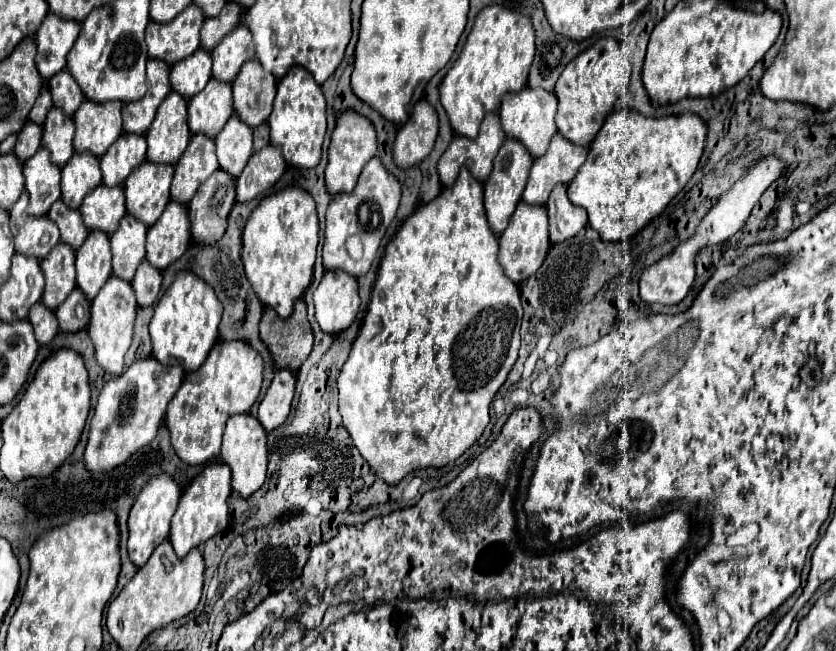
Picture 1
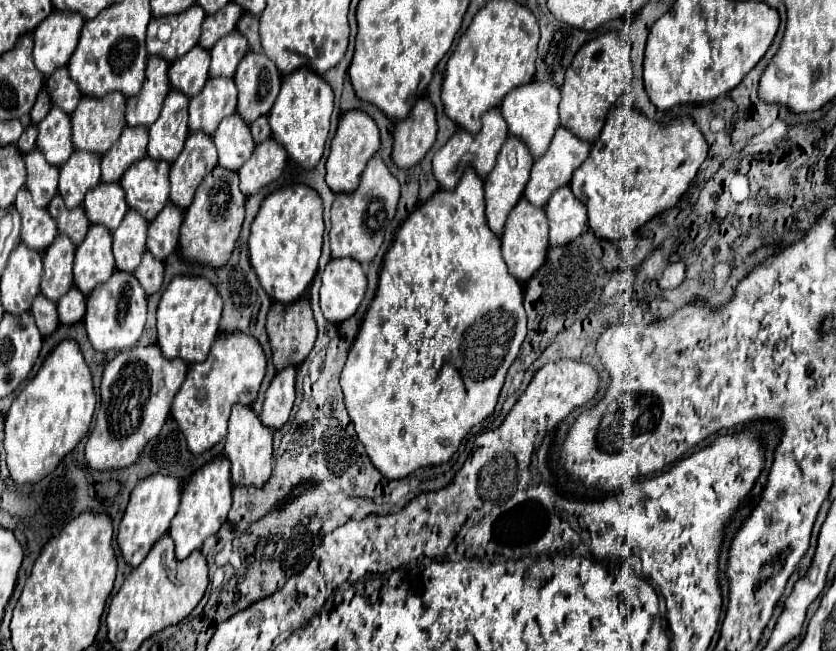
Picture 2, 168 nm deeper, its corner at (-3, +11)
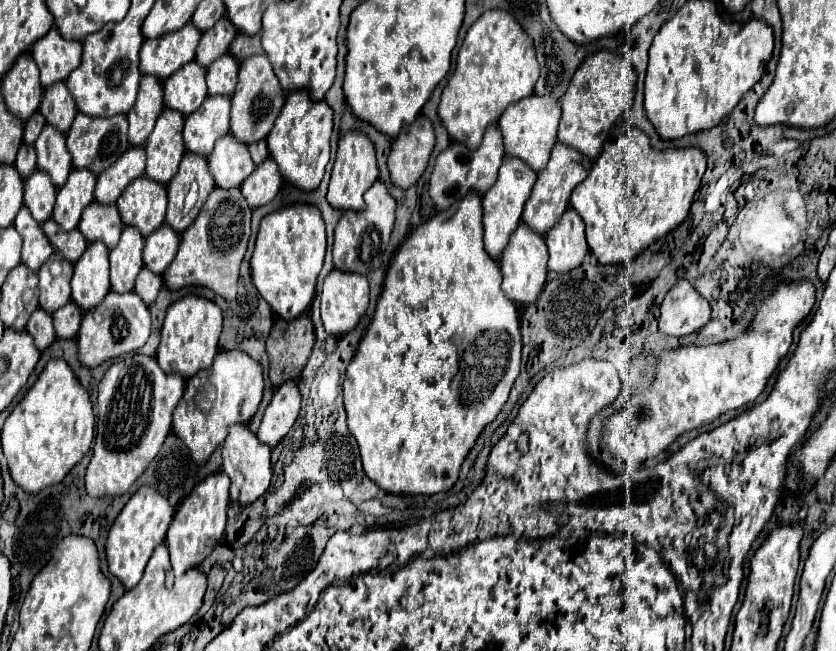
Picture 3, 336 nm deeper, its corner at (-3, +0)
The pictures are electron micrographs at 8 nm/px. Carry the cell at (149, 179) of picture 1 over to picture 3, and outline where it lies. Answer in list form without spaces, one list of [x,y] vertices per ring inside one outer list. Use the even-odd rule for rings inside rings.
[[[147,176],[133,180],[117,200],[123,224],[135,226],[143,236],[149,236],[165,222],[167,188]]]

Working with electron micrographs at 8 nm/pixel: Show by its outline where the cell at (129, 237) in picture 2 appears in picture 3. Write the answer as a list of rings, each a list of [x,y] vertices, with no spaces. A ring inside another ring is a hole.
[[[125,226],[119,244],[109,252],[111,288],[115,292],[133,290],[133,280],[143,268],[143,242],[145,238],[137,232],[137,228]]]

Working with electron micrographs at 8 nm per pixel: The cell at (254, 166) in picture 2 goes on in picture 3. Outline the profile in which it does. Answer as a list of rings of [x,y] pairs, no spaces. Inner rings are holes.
[[[267,158],[259,166],[255,166],[251,176],[241,184],[241,192],[245,194],[251,208],[259,208],[275,198],[281,184],[283,176],[279,172],[279,166],[273,158]]]

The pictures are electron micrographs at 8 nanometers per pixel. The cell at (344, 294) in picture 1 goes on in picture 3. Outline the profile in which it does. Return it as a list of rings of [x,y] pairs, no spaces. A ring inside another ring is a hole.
[[[333,270],[321,292],[321,320],[325,332],[341,336],[351,332],[369,304],[369,282],[363,274]]]

